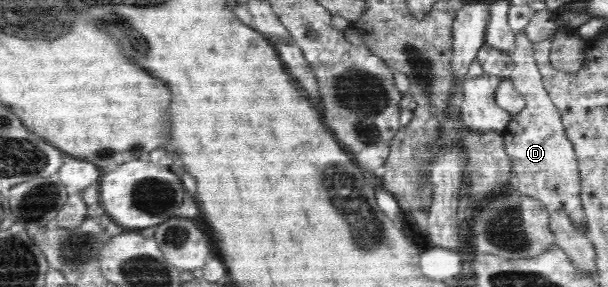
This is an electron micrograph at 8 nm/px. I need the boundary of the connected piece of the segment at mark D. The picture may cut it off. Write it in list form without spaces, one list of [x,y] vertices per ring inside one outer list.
[[[525,31],[515,35],[515,43],[507,54],[512,58],[510,76],[515,89],[525,98],[525,107],[512,115],[502,135],[505,137],[506,153],[512,159],[512,172],[516,189],[534,200],[539,200],[550,213],[561,210],[578,230],[587,230],[584,209],[581,205],[580,177],[577,156],[568,140],[559,110],[546,92],[542,75],[533,58],[532,41]]]

